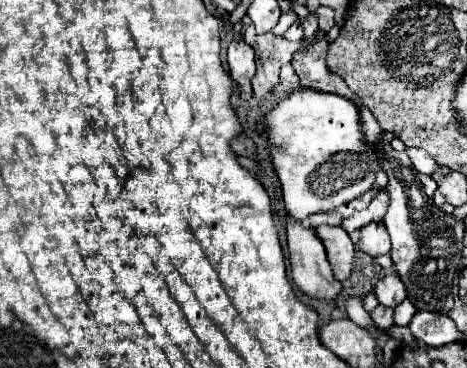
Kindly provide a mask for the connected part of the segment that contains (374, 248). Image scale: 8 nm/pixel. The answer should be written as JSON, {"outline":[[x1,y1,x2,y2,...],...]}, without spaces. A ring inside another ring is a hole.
{"outline":[[372,222,364,228,358,228,350,234,350,238,358,250,370,254,372,258,390,252,390,236,388,236,386,226,382,222,378,222,378,224]]}

